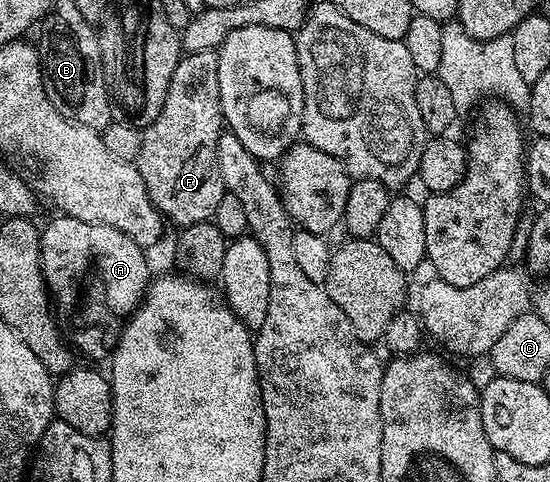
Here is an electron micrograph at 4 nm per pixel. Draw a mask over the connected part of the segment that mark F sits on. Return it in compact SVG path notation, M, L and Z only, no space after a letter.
M204 51L203 53L185 53L182 54L179 65L175 65L175 73L171 73L171 85L167 89L167 97L163 101L163 109L159 109L159 117L155 117L155 121L151 121L143 128L141 132L141 148L135 160L137 164L137 172L143 177L147 193L151 197L151 201L157 206L157 210L161 212L166 220L169 219L174 223L177 229L190 227L196 223L204 223L212 220L215 208L218 207L219 201L223 201L223 197L227 194L223 185L223 177L219 173L219 165L217 164L217 146L219 145L219 137L223 134L223 116L221 114L221 98L219 97L219 61L217 60L217 51Z

